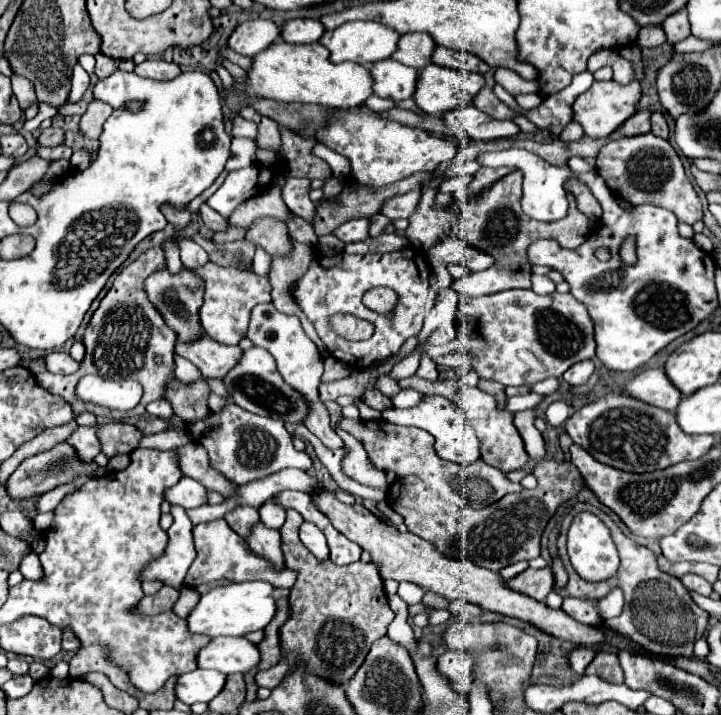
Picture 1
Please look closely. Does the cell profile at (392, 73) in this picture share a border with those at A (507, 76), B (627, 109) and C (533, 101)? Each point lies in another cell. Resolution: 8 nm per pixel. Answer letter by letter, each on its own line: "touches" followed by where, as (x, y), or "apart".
A: apart
B: apart
C: apart

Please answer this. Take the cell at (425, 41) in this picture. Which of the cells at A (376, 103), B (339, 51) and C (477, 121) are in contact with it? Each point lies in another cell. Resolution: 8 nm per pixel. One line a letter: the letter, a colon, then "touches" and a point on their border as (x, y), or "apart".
A: apart
B: touches (396, 47)
C: apart

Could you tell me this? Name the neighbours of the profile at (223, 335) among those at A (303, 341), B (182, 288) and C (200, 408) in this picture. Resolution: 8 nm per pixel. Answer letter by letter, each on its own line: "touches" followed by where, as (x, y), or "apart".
A: touches (250, 314)
B: touches (202, 299)
C: apart

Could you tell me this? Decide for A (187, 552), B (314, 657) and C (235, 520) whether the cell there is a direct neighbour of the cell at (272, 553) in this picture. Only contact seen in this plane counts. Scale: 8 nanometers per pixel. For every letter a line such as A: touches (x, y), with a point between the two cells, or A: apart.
A: apart
B: touches (281, 548)
C: touches (251, 530)

